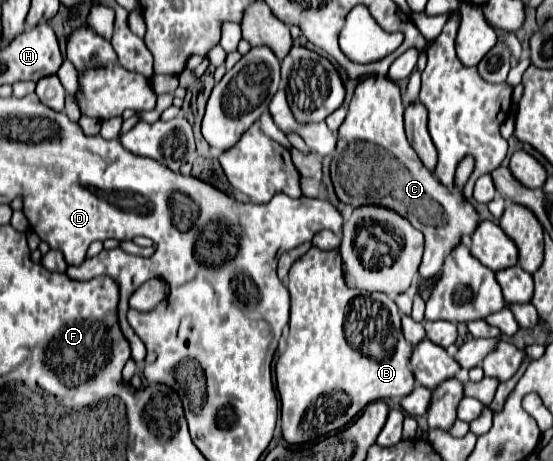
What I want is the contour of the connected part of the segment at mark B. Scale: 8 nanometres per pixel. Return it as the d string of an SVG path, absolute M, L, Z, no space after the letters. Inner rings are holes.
M312 247L302 255L290 269L288 291L290 331L286 349L276 357L274 367L282 403L282 437L286 443L300 445L334 435L368 403L404 397L414 389L416 381L408 365L410 345L400 331L396 305L384 295L348 289L338 249L320 251ZM376 311L380 313L372 319L370 313Z

